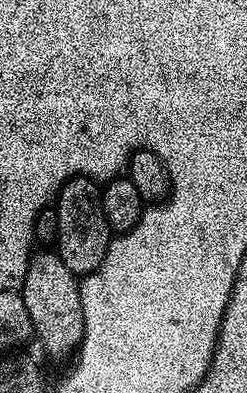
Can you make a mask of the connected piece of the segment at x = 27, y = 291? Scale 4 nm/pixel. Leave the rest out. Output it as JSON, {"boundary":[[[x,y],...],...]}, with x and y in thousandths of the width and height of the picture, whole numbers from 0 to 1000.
{"boundary":[[[146,641],[109,672],[85,748],[130,812],[138,855],[206,908],[283,911],[336,860],[324,707],[239,656],[235,641]]]}

